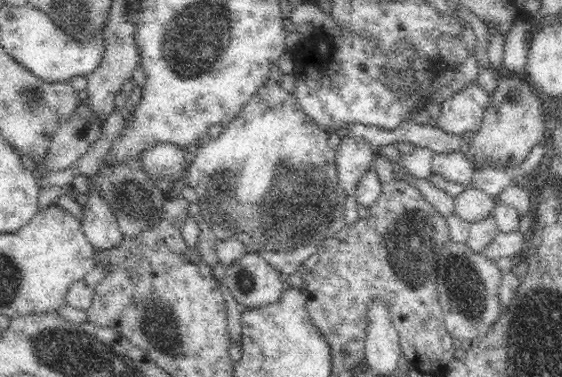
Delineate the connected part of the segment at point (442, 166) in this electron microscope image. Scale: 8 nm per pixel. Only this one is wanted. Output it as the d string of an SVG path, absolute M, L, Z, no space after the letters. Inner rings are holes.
M452 150L444 154L434 154L429 174L439 176L448 182L469 186L474 171L461 150Z

